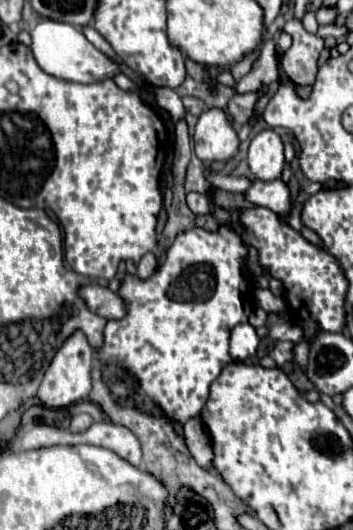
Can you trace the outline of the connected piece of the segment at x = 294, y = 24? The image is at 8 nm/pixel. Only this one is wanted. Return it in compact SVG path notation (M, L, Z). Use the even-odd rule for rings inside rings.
M292 17L286 25L284 31L292 35L292 45L283 54L283 69L286 77L304 87L304 85L314 85L316 73L318 73L318 57L324 49L324 39L308 33L302 27L302 21Z

